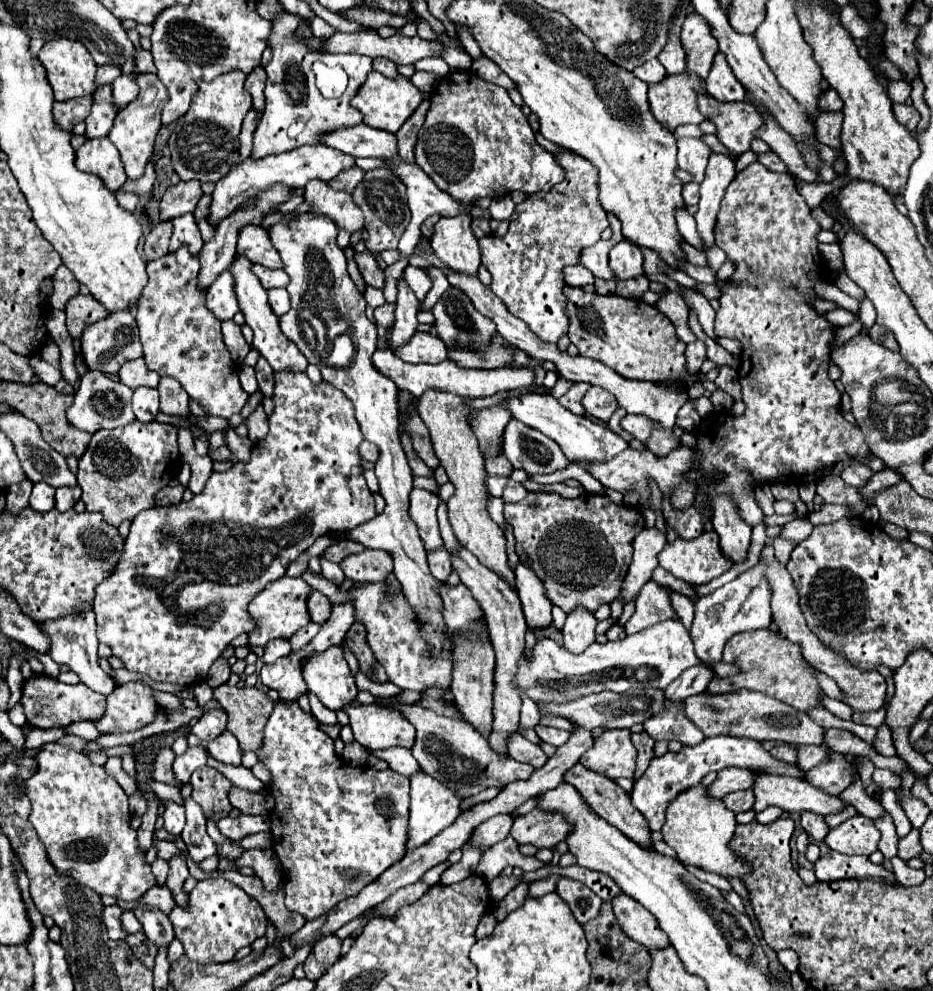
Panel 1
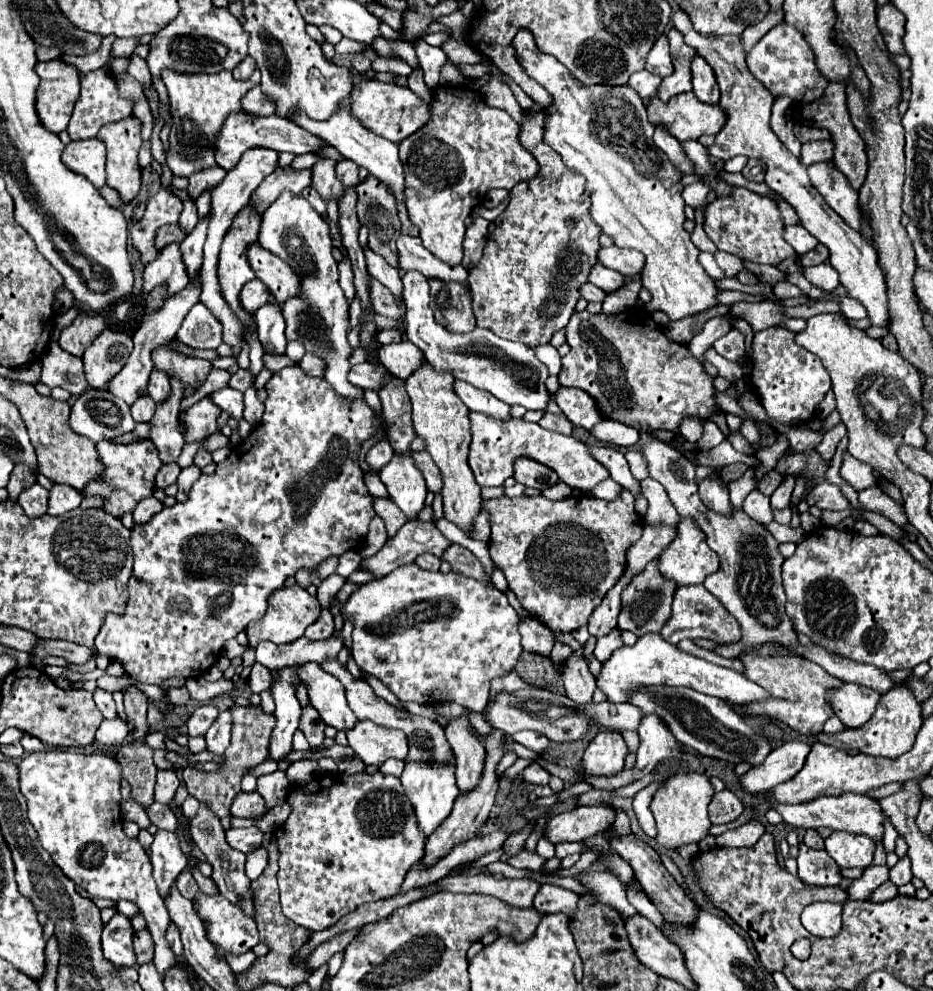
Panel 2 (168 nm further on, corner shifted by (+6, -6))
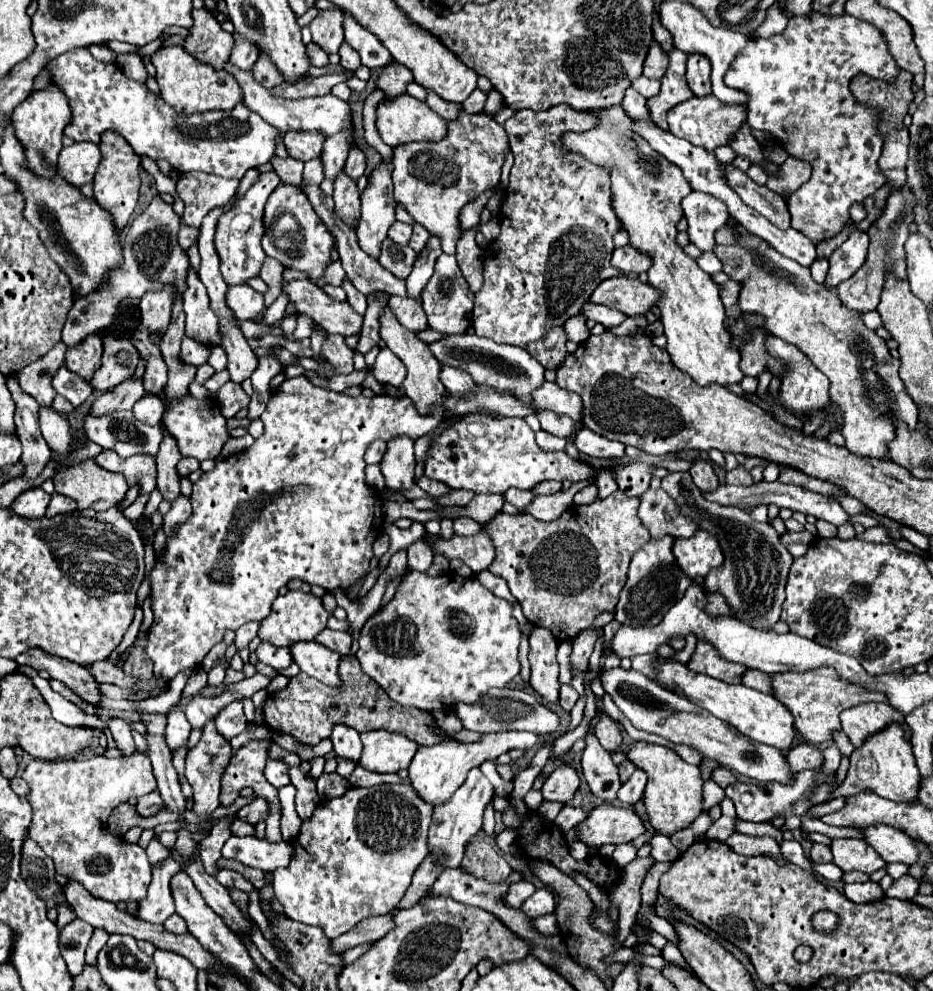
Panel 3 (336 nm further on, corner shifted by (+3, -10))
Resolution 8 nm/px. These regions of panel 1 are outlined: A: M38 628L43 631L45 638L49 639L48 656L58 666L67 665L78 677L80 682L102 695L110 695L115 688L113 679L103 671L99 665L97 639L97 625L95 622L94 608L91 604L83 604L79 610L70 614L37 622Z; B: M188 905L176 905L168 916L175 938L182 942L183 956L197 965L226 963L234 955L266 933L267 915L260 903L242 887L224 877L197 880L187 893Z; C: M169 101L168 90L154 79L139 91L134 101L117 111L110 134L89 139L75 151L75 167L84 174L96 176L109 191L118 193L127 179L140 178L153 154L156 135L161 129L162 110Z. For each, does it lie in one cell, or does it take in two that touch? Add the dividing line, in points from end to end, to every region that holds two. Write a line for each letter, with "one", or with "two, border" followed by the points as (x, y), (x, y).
A: one
B: one
C: two, border (108, 136), (107, 138), (119, 153), (121, 165), (129, 177)

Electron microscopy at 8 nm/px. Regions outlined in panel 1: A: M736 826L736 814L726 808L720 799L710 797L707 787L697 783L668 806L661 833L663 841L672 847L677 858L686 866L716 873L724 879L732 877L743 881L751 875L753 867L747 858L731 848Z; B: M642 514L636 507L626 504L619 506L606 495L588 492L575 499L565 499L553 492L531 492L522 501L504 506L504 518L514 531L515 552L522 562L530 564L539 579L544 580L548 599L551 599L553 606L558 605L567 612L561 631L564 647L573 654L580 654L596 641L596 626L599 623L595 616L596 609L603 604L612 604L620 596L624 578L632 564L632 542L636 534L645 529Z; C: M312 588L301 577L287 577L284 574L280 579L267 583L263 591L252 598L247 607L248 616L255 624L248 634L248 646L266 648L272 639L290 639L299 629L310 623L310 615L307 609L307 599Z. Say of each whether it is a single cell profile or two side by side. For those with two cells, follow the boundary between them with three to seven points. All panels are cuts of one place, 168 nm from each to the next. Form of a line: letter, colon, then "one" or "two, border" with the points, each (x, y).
A: one
B: two, border (595, 611), (583, 604), (577, 604), (567, 612)
C: one

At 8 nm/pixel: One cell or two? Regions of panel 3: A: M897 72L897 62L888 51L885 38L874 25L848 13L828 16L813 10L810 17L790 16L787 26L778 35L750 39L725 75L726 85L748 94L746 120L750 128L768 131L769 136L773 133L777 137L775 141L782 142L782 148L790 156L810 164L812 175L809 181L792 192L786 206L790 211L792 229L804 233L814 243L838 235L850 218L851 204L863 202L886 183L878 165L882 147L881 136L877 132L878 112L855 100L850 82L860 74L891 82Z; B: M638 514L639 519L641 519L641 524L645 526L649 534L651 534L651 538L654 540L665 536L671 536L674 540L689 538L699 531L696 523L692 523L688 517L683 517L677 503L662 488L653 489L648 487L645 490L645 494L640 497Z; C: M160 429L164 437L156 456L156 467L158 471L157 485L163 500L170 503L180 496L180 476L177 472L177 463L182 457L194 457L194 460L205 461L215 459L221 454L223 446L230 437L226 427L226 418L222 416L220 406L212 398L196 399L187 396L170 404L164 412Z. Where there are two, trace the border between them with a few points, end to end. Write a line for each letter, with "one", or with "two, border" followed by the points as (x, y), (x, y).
A: one
B: one
C: two, border (162, 422), (176, 441), (182, 456)

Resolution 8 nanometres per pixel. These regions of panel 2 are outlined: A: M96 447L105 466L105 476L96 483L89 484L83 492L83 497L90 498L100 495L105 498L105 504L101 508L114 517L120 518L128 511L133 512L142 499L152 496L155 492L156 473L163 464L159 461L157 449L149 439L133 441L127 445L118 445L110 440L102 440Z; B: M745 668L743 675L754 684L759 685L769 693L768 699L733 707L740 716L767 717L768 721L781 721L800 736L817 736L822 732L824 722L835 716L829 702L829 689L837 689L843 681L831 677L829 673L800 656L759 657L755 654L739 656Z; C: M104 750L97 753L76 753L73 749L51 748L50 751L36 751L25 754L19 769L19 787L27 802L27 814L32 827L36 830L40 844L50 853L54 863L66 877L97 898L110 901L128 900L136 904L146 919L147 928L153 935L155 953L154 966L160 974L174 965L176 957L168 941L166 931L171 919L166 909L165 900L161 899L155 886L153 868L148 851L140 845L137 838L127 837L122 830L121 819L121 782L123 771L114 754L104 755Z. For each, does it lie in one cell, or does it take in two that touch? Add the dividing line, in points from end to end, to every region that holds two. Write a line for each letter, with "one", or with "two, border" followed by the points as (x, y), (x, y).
A: one
B: one
C: one

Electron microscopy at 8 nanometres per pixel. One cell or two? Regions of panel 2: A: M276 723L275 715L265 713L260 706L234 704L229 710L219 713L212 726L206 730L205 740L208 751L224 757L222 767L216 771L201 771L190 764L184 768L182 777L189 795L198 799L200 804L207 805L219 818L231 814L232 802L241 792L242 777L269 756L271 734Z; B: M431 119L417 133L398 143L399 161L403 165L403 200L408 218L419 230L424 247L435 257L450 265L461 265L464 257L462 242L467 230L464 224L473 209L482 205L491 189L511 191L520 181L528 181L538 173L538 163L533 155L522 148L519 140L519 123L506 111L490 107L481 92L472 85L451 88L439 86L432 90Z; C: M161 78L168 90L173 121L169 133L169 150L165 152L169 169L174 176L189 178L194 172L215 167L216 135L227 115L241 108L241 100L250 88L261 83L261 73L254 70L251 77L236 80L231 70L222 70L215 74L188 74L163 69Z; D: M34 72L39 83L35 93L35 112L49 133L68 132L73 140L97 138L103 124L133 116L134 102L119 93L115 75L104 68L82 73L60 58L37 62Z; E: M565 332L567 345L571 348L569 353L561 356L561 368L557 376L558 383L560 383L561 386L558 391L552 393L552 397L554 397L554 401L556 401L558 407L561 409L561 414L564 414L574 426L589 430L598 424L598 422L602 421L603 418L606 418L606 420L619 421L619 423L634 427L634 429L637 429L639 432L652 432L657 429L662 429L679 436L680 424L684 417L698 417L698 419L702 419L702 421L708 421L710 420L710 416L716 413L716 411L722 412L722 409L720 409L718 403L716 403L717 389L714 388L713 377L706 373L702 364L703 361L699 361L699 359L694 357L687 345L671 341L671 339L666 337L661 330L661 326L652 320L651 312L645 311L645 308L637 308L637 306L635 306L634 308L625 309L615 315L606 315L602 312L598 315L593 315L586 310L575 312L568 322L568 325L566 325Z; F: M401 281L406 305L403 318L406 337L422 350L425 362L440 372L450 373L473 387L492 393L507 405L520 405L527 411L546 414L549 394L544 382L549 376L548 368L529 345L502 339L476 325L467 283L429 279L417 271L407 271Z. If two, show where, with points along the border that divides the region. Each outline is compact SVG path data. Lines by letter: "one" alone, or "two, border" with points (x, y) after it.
A: two, border (229, 710), (232, 718), (230, 740), (222, 753), (223, 755)
B: one
C: one
D: two, border (79, 71), (77, 73), (78, 98), (73, 104), (66, 129)
E: two, border (560, 386), (576, 387), (584, 390), (593, 399), (594, 406), (602, 418)
F: two, border (428, 278), (429, 307), (436, 321), (452, 332), (467, 332), (476, 325)

